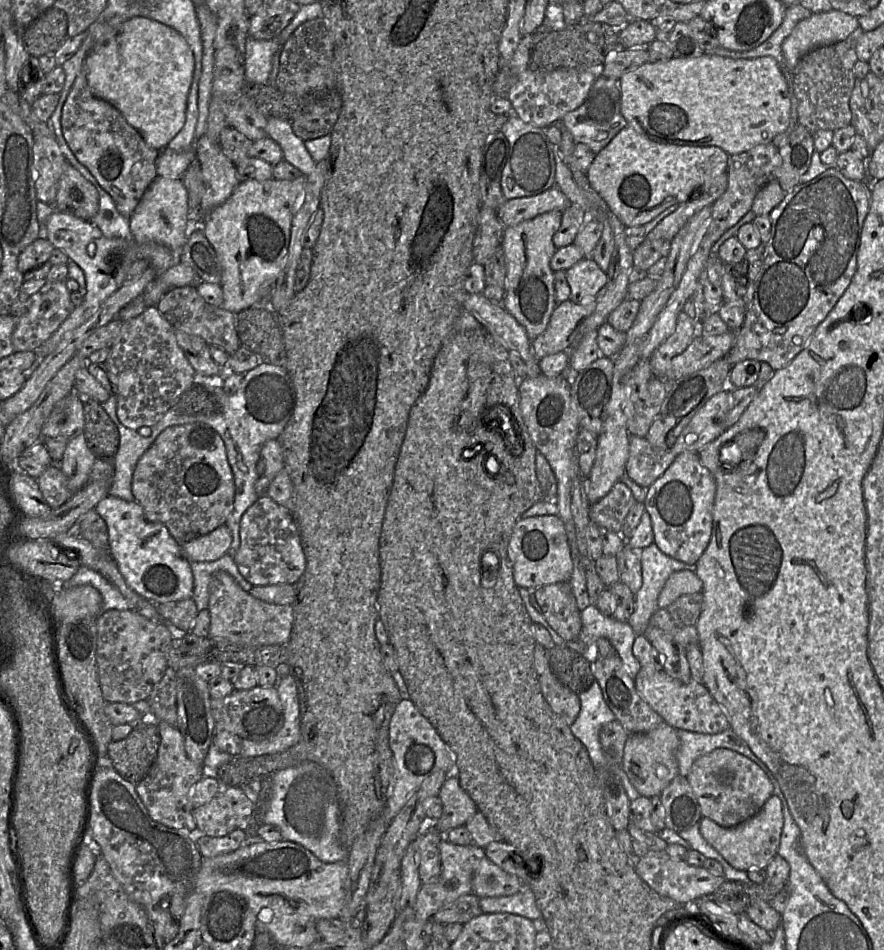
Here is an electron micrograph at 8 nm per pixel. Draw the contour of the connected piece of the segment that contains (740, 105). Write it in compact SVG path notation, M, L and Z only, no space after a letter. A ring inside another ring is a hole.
M704 53L696 58L673 57L667 61L649 61L624 73L620 78L620 89L621 113L627 120L628 125L650 140L663 144L698 147L716 146L723 149L729 156L732 156L748 151L757 145L772 142L778 134L787 129L790 121L791 99L789 88L776 60L770 56L734 59Z

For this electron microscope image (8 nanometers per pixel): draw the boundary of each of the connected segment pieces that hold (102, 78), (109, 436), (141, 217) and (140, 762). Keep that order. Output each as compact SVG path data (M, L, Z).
M144 17L125 20L120 33L94 47L85 60L88 87L93 95L114 106L139 132L147 146L159 151L167 147L185 124L194 68L193 52L184 37L168 26Z
M83 400L84 436L90 450L99 458L113 459L118 451L119 431L100 403Z
M157 176L130 216L130 231L137 242L155 242L171 251L181 251L191 229L186 187L181 179Z
M140 721L128 725L132 727L131 732L121 740L110 742L107 758L124 780L136 786L156 759L160 734L157 724Z

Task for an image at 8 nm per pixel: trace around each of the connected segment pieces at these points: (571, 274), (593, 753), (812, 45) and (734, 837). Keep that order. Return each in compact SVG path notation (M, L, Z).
M584 257L566 271L571 288L570 300L580 304L585 298L597 297L607 282L603 271L591 257Z
M597 680L585 692L579 695L581 710L576 721L570 726L574 736L585 746L594 768L611 769L623 784L630 801L640 795L629 781L621 765L610 763L605 757L600 741L601 728L616 720L615 715L604 700L601 687Z
M839 10L813 13L798 22L782 43L787 68L794 71L800 59L808 52L845 40L858 27L857 17Z
M773 794L753 817L734 827L722 827L709 818L700 819L700 833L733 868L741 871L765 869L777 854L783 829L782 803Z

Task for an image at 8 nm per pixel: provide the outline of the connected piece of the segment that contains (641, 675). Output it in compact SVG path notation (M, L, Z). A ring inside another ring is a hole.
M641 667L635 677L635 685L638 693L649 706L662 717L666 724L677 730L717 734L730 726L725 712L703 683L694 680L683 683L670 677L664 670Z

